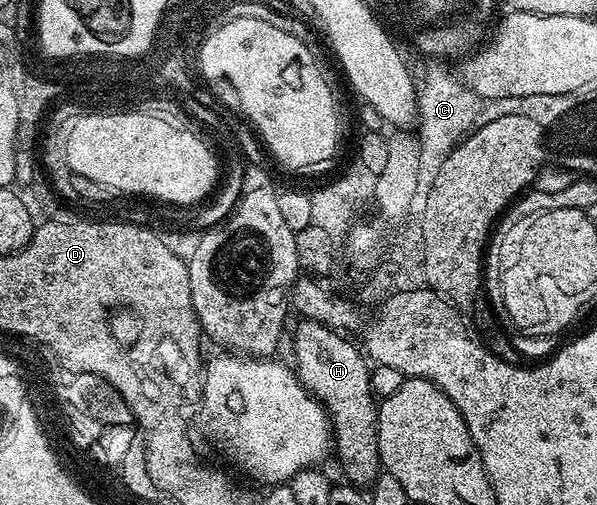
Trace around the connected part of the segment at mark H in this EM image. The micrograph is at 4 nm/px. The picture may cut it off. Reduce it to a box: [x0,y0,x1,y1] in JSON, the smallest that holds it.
[292,320,382,488]

